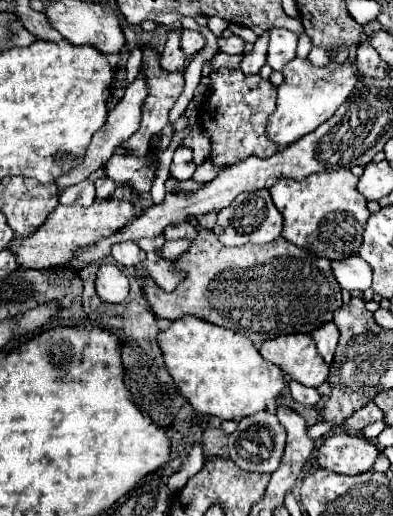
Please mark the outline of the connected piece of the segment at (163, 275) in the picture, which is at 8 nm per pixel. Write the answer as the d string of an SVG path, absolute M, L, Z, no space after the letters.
M143 238L141 242L137 242L145 252L147 252L147 260L143 264L137 264L137 270L147 270L151 274L151 278L155 278L155 282L163 288L163 290L173 290L177 286L177 282L181 282L181 274L177 274L177 270L173 270L173 260L161 260L161 256L157 254L157 250L163 246L165 238Z

